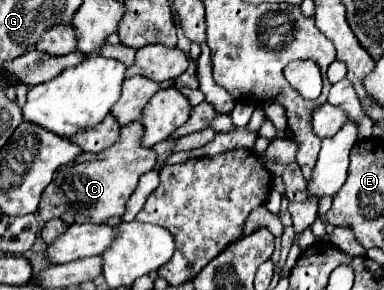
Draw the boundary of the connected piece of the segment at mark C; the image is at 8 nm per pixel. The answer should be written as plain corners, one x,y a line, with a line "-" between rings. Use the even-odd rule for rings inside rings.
131,122
121,128
121,138
111,148
99,154
83,152
73,162
61,166
55,172
51,184
43,190
39,204
39,218
47,222
49,218
61,216
63,212
73,214
75,224
83,222
99,224
111,218
121,218
125,214
125,204
139,182
139,176
153,170
157,164
157,152
153,148
145,148
141,144
141,138
143,138
143,124

